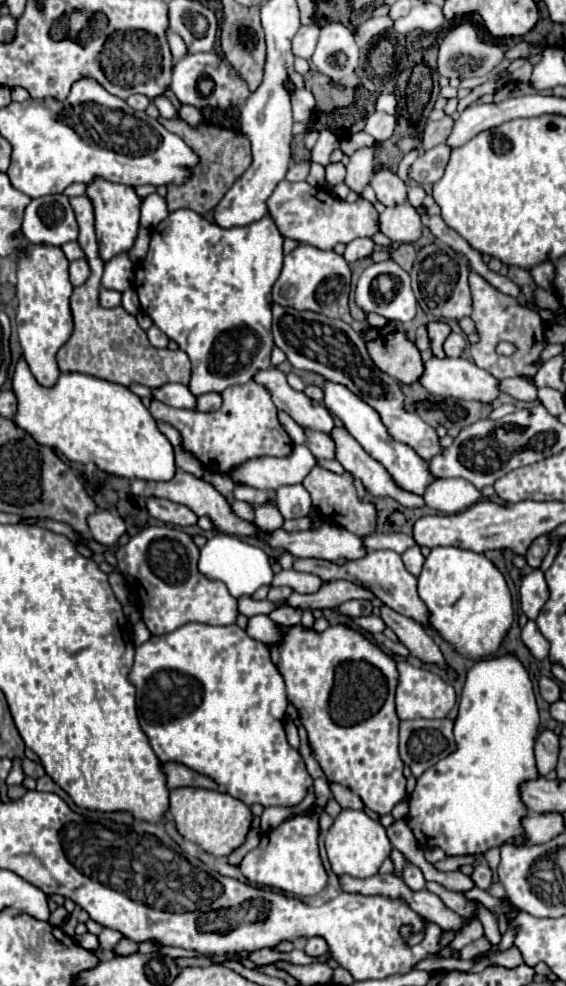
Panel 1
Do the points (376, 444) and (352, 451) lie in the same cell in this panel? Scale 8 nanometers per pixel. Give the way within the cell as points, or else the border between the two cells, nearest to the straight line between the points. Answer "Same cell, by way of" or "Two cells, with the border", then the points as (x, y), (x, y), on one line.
Two cells, with the border (343, 427), (348, 430), (372, 458), (378, 460), (388, 470), (390, 476), (394, 479), (395, 485), (399, 486), (399, 489), (423, 496)

